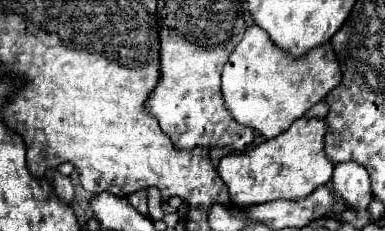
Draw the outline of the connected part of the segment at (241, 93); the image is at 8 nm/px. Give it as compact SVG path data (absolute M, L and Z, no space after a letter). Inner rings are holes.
M250 26L224 66L222 94L228 110L240 124L252 126L266 138L276 138L314 104L322 102L324 96L340 84L340 80L340 64L330 42L312 48L312 52L302 58L296 58L280 50L264 30Z

